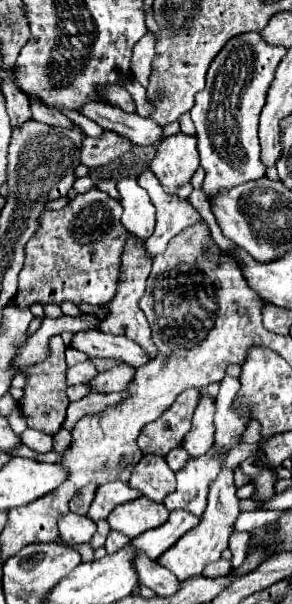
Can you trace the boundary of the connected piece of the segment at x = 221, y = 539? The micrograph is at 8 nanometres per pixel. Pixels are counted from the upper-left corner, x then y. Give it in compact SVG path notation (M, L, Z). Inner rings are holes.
M245 444L243 448L239 446L237 450L231 450L227 456L225 456L225 464L223 464L223 470L219 472L217 480L209 486L209 500L207 500L207 510L203 512L203 518L199 522L199 526L195 526L193 530L189 530L181 542L177 542L177 546L169 548L165 554L161 554L161 558L157 560L161 566L165 566L167 570L171 570L181 582L191 578L191 576L199 576L201 570L209 564L209 562L215 562L221 558L221 552L225 548L229 548L229 536L235 532L233 524L237 520L237 516L241 514L241 508L239 508L239 496L237 496L237 486L233 482L233 470L237 468L237 464L251 456L251 452L257 452L257 446L251 446L251 444Z

